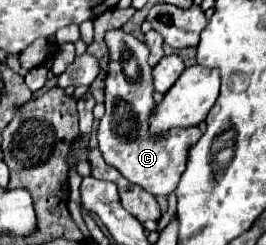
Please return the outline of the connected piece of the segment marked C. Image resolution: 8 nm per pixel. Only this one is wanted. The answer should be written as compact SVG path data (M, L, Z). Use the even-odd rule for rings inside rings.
M111 30L105 36L105 44L109 46L111 52L111 62L109 62L109 74L105 80L105 116L99 122L97 130L97 140L99 140L99 150L103 152L103 158L107 164L117 168L131 184L141 186L153 196L169 196L177 184L181 174L185 172L187 166L187 154L189 146L201 138L199 126L191 126L185 130L169 130L165 138L149 138L149 114L153 112L155 100L153 100L153 76L151 76L151 66L147 62L149 58L149 48L133 38L131 34L125 34L123 30ZM127 58L137 58L139 68L141 68L141 78L137 82L129 82L127 76L123 74L121 62Z

